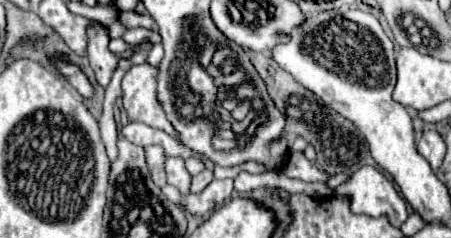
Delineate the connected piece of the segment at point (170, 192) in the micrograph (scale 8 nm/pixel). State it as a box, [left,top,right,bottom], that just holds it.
[162,180,232,216]

